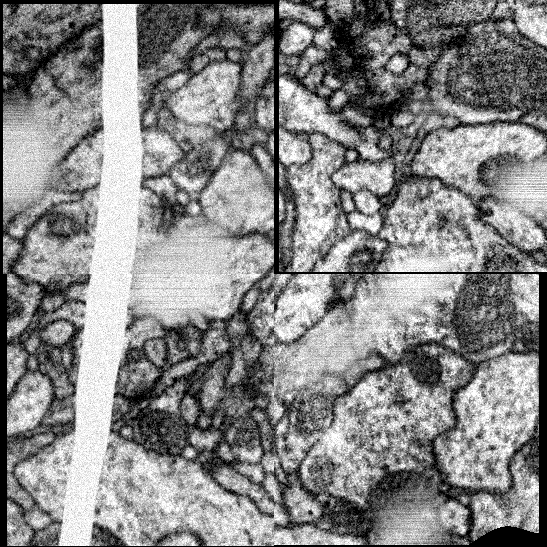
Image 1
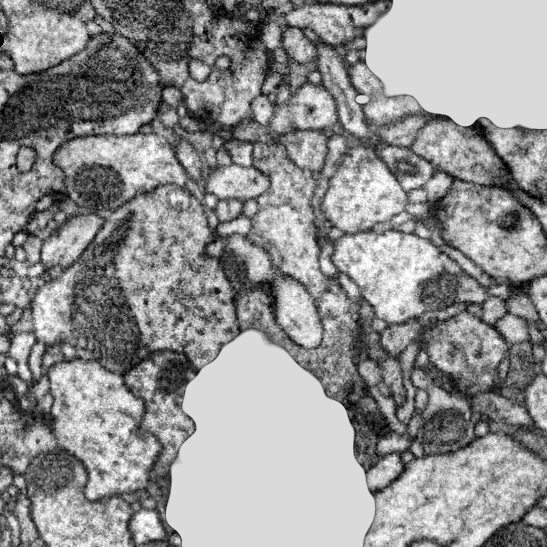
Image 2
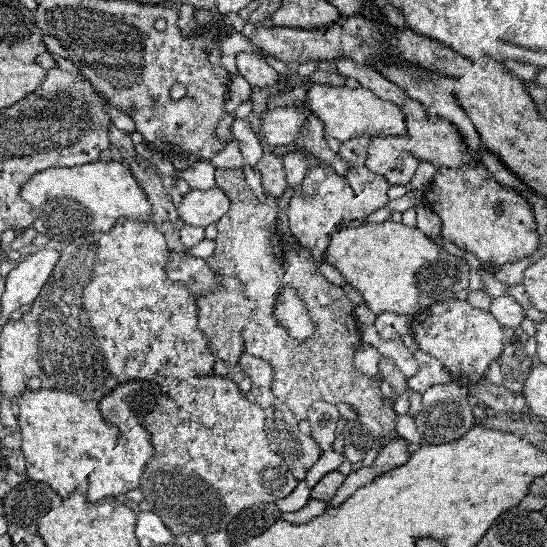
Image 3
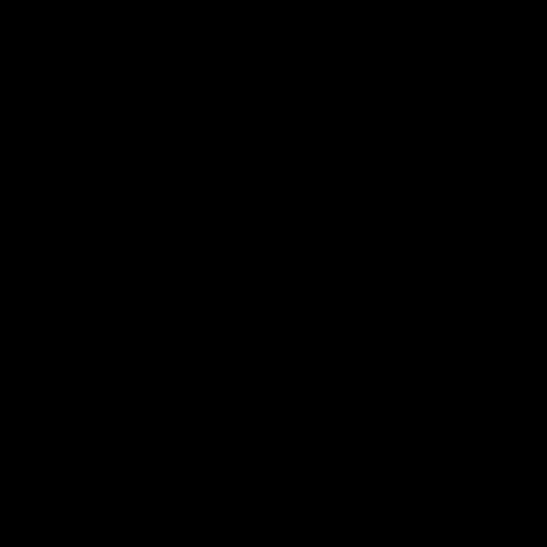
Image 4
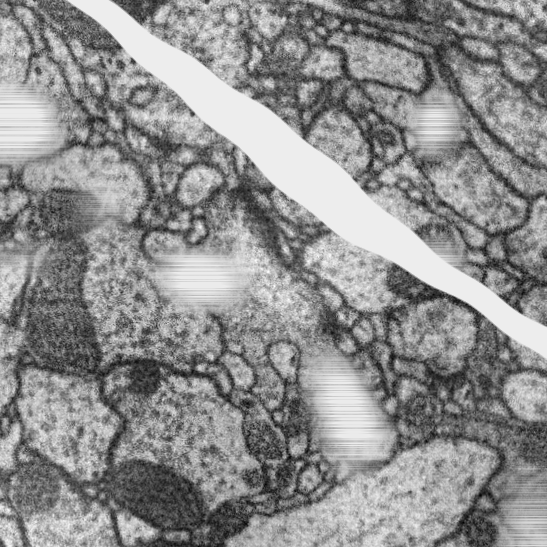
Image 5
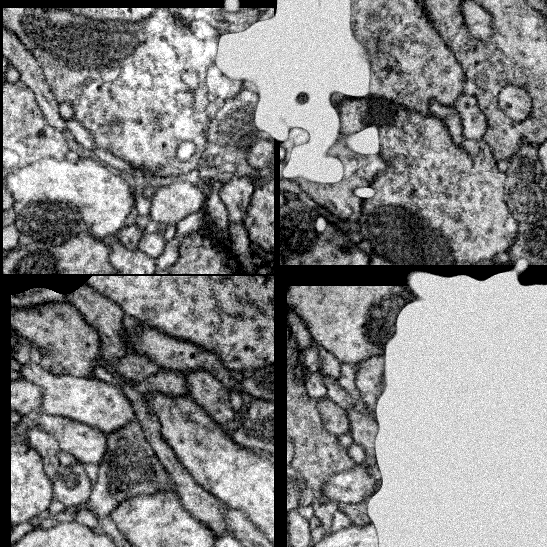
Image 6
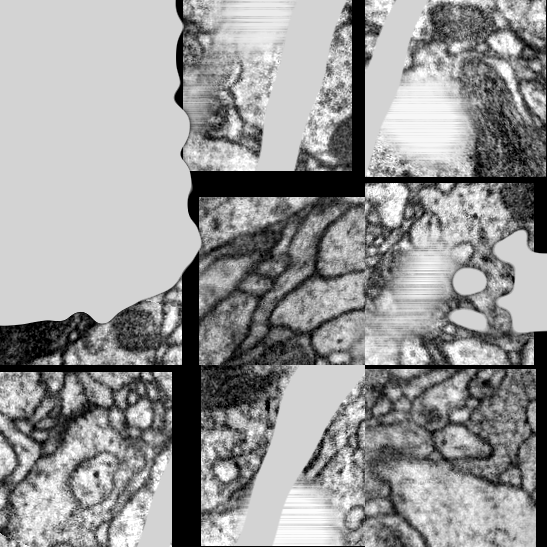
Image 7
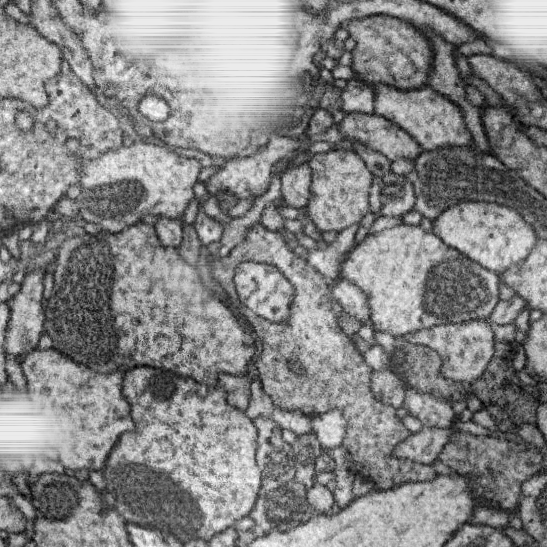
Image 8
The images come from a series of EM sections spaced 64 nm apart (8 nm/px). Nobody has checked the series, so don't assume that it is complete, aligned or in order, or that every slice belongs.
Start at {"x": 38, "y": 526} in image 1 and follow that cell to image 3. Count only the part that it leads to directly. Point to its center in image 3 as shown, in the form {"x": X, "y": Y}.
{"x": 536, "y": 504}

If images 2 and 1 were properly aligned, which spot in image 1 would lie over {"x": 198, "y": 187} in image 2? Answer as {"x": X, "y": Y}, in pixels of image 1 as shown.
{"x": 395, "y": 180}

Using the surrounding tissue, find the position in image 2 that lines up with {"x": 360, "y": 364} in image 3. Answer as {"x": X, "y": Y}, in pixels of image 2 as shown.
{"x": 366, "y": 370}

